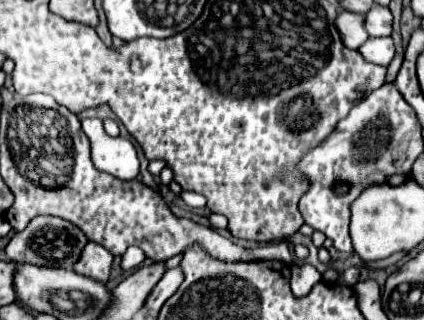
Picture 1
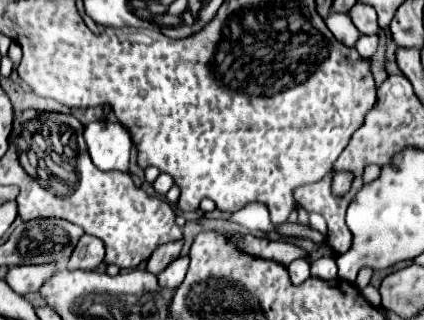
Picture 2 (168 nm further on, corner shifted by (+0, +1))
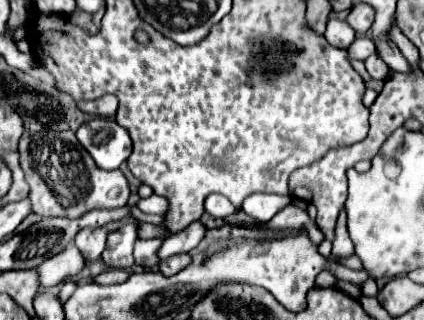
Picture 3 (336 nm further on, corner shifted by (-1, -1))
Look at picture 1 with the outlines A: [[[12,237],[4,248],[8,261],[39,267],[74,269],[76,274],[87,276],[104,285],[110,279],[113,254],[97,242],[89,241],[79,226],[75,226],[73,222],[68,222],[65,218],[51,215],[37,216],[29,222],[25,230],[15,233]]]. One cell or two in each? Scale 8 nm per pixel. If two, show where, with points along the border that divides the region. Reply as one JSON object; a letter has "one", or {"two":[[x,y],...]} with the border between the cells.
{"A":{"two":[[88,240],[82,248],[74,268]]}}

